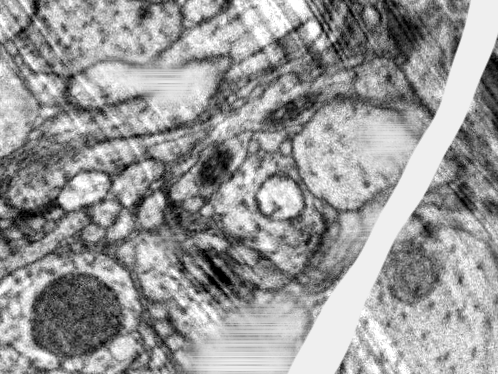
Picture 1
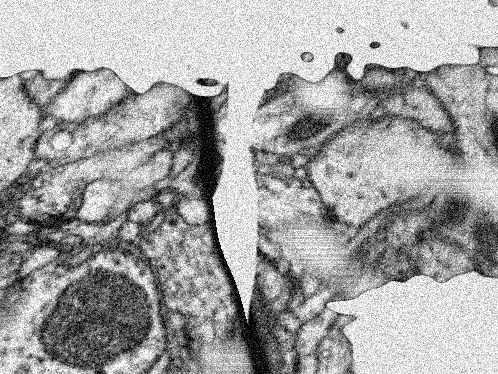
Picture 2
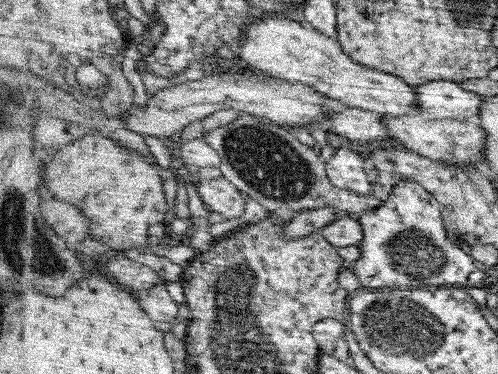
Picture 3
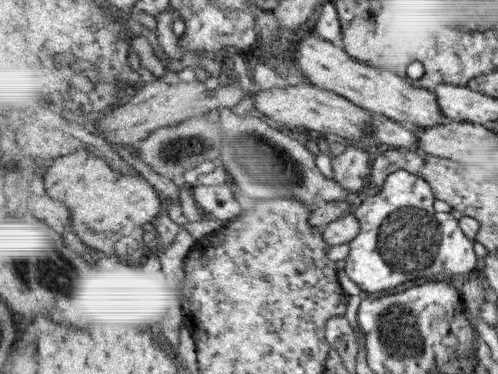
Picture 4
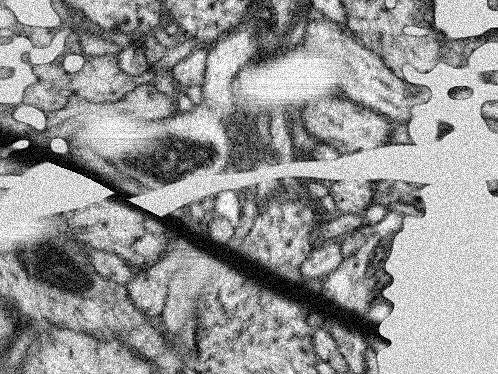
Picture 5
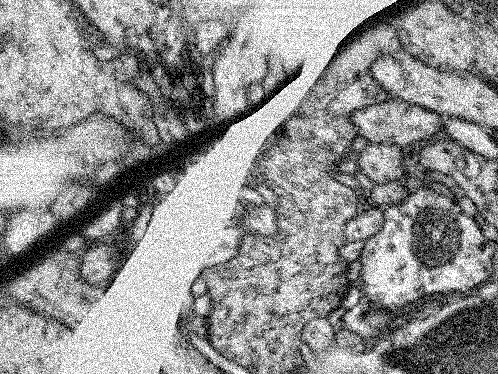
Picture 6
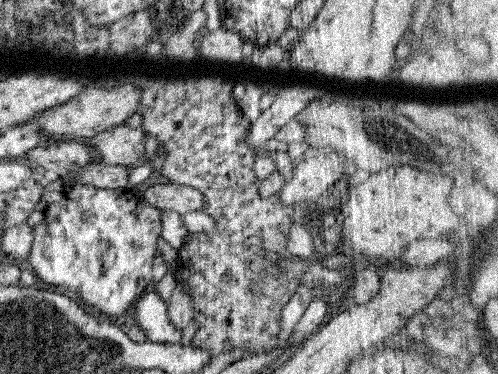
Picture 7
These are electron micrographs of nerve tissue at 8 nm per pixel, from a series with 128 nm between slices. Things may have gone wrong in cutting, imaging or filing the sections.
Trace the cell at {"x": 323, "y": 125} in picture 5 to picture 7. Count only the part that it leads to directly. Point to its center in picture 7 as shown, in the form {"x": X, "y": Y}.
{"x": 95, "y": 110}

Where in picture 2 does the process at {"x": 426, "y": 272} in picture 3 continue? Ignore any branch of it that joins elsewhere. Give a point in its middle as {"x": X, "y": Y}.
{"x": 100, "y": 195}

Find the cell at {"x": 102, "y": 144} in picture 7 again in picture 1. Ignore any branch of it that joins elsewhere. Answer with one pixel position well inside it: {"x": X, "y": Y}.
{"x": 131, "y": 187}

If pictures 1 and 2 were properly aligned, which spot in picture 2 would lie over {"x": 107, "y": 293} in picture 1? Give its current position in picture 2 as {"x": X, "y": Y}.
{"x": 129, "y": 293}

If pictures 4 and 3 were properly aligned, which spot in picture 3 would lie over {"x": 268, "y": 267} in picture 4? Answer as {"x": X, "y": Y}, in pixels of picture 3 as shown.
{"x": 263, "y": 264}

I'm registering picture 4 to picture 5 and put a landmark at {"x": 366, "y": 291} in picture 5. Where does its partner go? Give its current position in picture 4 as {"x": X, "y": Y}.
{"x": 377, "y": 252}

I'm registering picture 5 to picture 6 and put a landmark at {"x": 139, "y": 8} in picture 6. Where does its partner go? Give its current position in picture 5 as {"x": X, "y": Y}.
{"x": 131, "y": 9}

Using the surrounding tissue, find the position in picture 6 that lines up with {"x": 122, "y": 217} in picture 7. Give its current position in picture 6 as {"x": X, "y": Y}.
{"x": 403, "y": 242}

